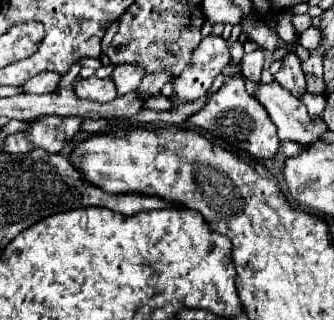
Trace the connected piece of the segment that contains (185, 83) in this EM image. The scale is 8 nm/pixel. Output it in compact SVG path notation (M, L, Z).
M205 36L195 48L195 54L187 64L187 70L183 70L183 74L179 74L179 78L175 78L173 82L175 88L173 102L179 106L205 96L215 76L229 62L231 54L225 40L221 36Z

